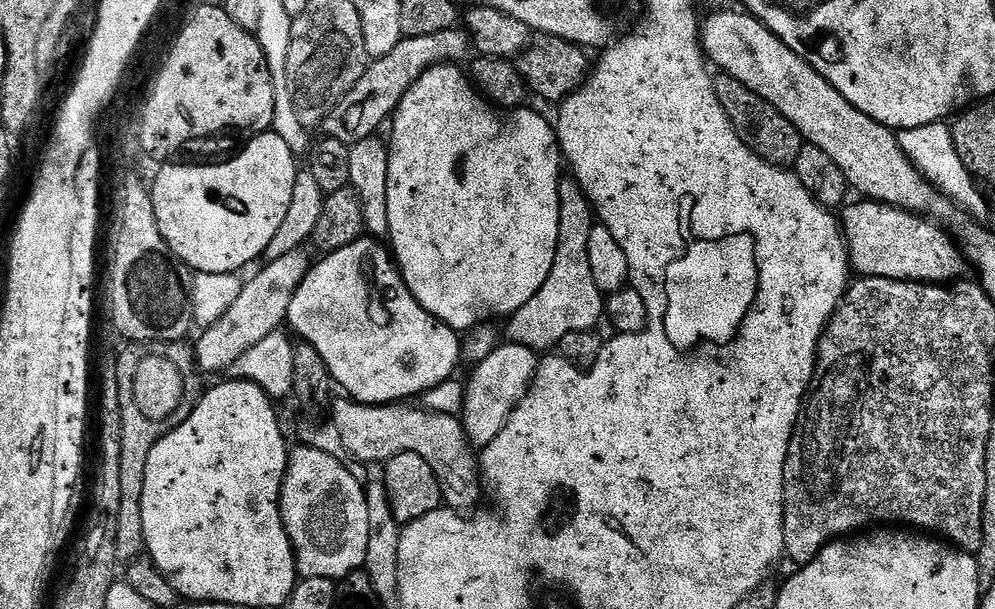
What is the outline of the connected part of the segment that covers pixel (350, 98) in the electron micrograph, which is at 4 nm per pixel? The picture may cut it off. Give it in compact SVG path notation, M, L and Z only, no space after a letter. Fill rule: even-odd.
M459 27L442 30L442 34L426 34L426 38L401 38L390 54L377 56L369 63L366 74L362 74L354 90L350 90L350 94L346 94L346 98L334 106L331 114L324 119L323 135L349 146L377 135L381 131L379 128L389 123L402 98L406 98L410 86L414 86L414 82L418 82L426 70L439 64L467 61L468 52L470 37L467 31Z

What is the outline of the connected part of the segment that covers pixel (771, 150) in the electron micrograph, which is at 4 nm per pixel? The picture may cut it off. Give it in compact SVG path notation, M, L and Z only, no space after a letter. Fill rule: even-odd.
M727 74L717 75L712 85L714 94L718 94L718 102L722 102L722 110L726 110L726 118L730 118L738 138L742 138L742 142L746 142L746 146L750 146L750 150L758 154L758 158L779 168L791 169L796 163L798 154L802 154L806 141L792 125L790 118L778 114L778 110L774 110L774 106L766 102L766 98L742 86L742 82L730 78Z

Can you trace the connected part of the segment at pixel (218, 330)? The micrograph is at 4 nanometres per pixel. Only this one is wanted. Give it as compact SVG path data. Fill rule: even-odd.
M301 250L277 260L268 260L257 276L244 280L244 289L240 291L230 310L226 310L226 314L213 325L205 327L200 332L200 341L194 344L196 367L201 373L231 369L252 346L285 327L290 302L294 302L294 294L310 267L310 259L308 260L306 253L307 251Z

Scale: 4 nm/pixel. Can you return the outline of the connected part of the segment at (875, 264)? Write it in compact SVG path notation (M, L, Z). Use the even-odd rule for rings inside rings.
M857 199L857 204L848 202L843 205L842 227L844 238L848 241L850 268L861 277L877 276L891 280L916 280L919 284L948 284L965 275L966 257L957 241L937 221L918 216L893 204L880 204L877 200Z

